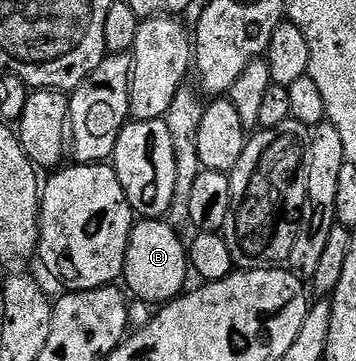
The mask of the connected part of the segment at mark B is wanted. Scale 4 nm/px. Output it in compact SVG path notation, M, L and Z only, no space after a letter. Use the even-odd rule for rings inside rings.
M140 219L132 227L126 247L122 281L133 298L136 296L138 300L152 305L151 307L175 301L185 292L184 284L187 283L188 277L190 278L188 251L185 242L180 242L180 237L175 232L179 233L164 219Z

